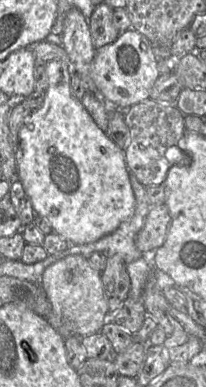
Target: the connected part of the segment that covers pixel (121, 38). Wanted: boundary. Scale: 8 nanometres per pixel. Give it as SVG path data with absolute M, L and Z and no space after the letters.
M128 29L120 33L113 43L96 49L90 75L100 96L109 104L125 110L150 98L152 87L160 74L148 39L134 29Z

